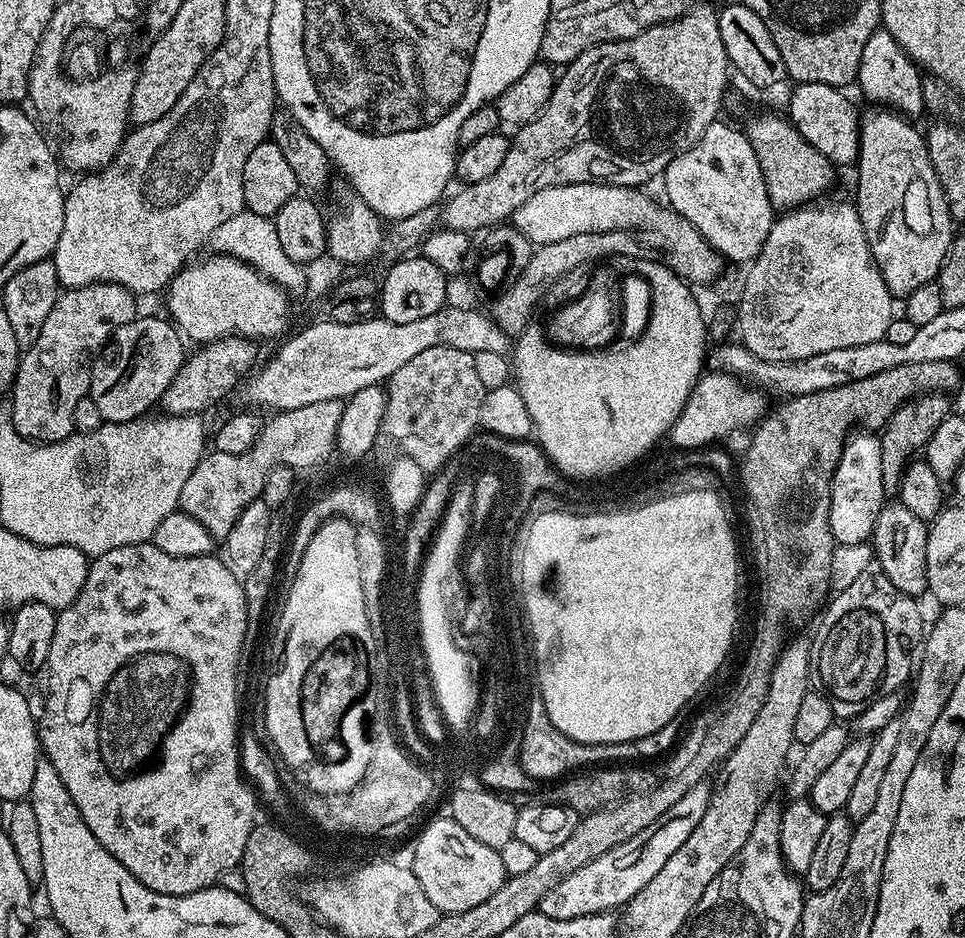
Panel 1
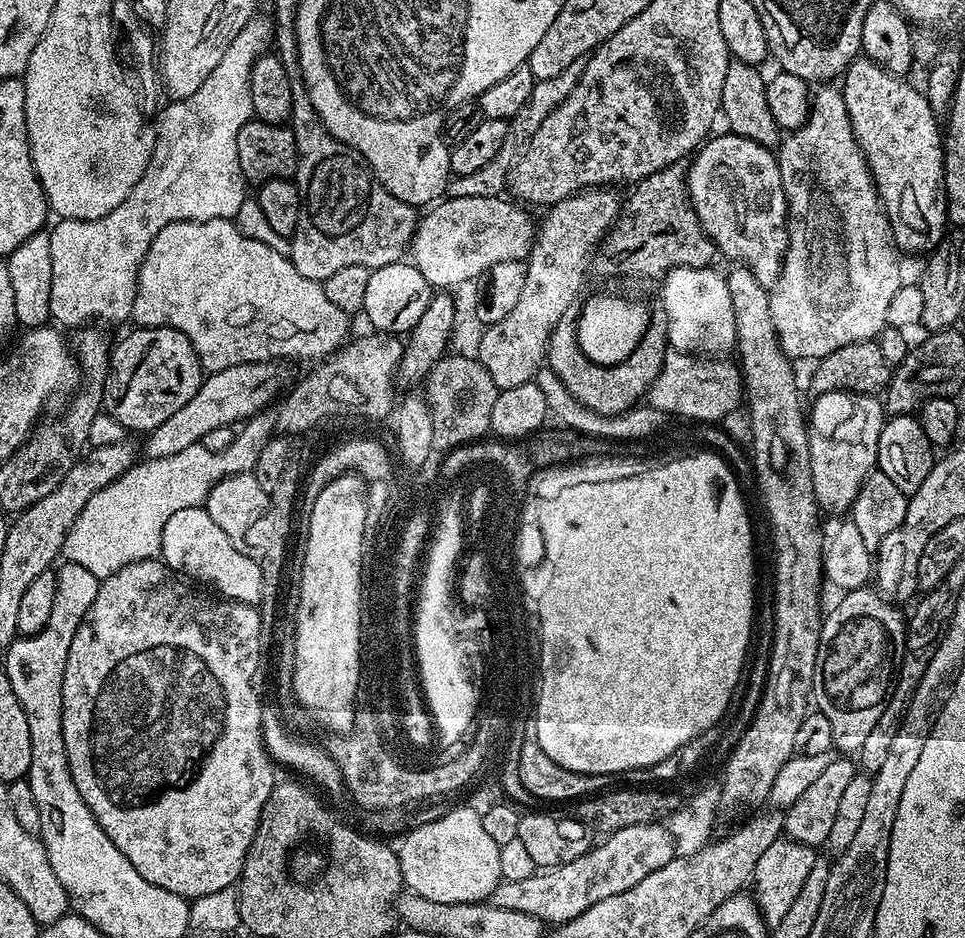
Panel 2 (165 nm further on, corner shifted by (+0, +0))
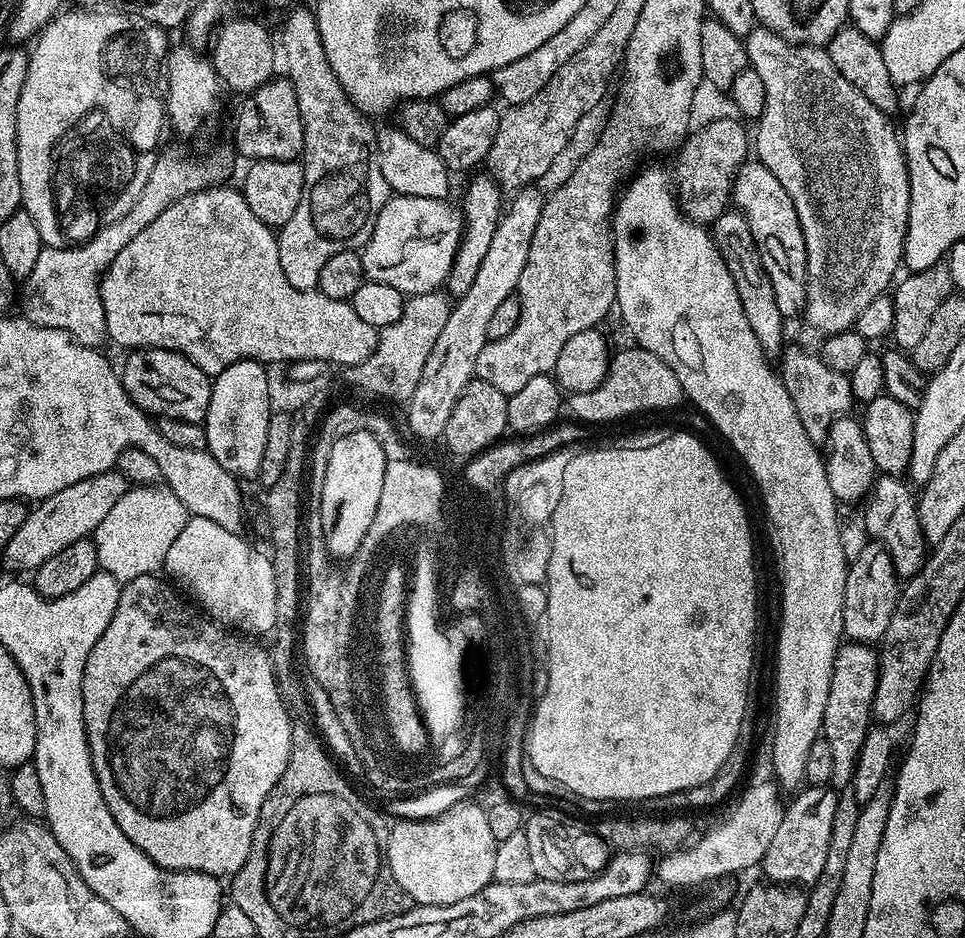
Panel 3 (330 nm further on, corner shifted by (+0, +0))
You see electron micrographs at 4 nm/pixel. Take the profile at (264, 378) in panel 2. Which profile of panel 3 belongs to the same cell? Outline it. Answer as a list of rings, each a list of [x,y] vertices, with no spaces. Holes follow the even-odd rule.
[[[113,470],[84,478],[82,482],[74,482],[74,486],[66,486],[66,490],[58,490],[58,494],[50,494],[45,500],[39,501],[29,511],[26,522],[18,526],[14,538],[6,542],[2,550],[5,566],[12,572],[31,574],[38,566],[42,566],[42,562],[46,562],[46,558],[54,558],[58,550],[66,550],[66,546],[91,537],[102,518],[110,514],[118,498],[122,498],[129,487],[123,472]]]

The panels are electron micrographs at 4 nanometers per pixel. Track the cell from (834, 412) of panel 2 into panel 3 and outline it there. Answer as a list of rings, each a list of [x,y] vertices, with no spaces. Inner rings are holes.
[[[792,346],[785,347],[779,357],[778,371],[798,410],[798,418],[802,418],[806,434],[818,446],[823,445],[828,439],[832,423],[853,411],[852,387],[847,375],[826,366],[826,362],[822,362],[822,358],[815,351],[807,352],[804,348],[792,348]]]

